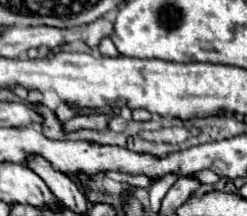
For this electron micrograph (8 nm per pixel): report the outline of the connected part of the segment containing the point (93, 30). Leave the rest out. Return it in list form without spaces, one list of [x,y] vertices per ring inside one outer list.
[[[101,18],[97,22],[93,22],[93,24],[89,24],[87,26],[87,46],[97,48],[99,40],[103,36],[111,36],[111,28],[113,28],[113,24],[107,22],[107,20],[101,20]]]

